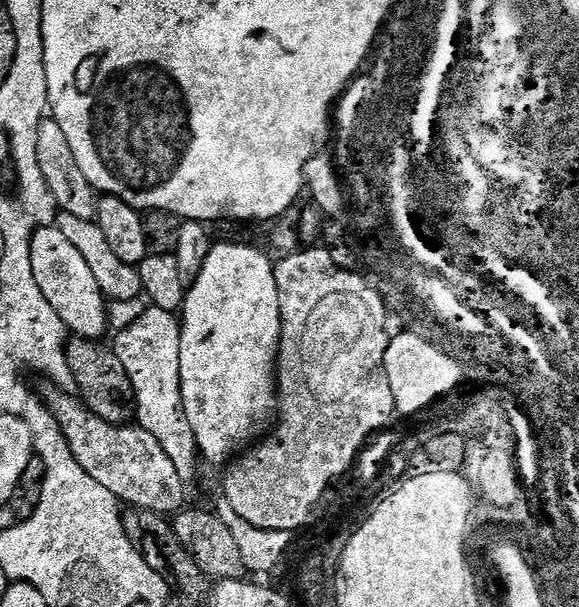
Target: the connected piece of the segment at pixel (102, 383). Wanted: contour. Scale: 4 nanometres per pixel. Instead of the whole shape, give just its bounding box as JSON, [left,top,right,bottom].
[66,338,136,424]

